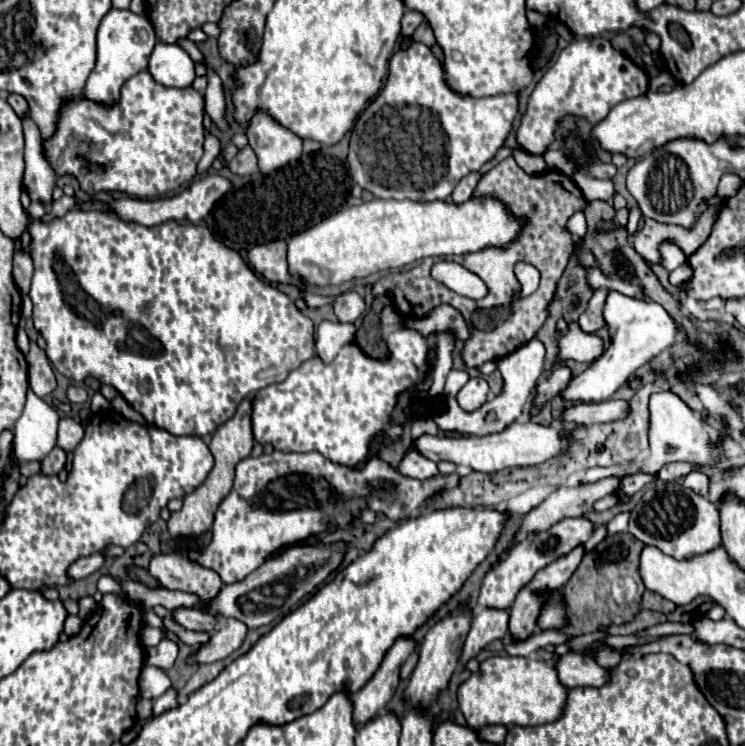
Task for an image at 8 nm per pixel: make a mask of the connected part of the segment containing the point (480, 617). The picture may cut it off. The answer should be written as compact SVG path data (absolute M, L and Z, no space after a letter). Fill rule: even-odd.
M478 609L462 649L460 667L466 667L466 663L472 657L476 657L490 641L502 639L506 633L508 633L508 611Z

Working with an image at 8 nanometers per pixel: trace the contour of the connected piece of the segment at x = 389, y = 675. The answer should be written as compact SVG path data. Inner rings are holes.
M398 639L392 649L386 653L382 665L374 673L374 677L356 693L350 695L352 701L352 721L354 725L364 725L374 719L386 703L392 699L398 687L400 665L414 651L414 643L410 639Z

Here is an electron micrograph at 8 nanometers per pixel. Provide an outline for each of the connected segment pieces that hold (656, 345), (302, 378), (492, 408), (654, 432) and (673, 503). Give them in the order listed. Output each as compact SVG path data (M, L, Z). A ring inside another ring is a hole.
M610 291L606 299L604 319L610 327L610 345L600 359L596 359L584 373L574 377L562 391L562 399L568 403L600 403L610 399L628 381L630 375L648 367L648 361L670 347L680 333L680 325L662 305L654 301L646 303L642 299L632 299L618 291Z
M400 327L388 337L388 357L374 359L366 355L358 345L346 345L340 353L330 361L322 363L318 355L304 361L298 369L294 369L284 383L270 385L258 391L252 397L252 429L254 439L264 445L270 443L278 451L318 451L326 459L338 465L356 467L362 463L368 453L374 437L380 433L388 441L398 441L402 437L404 427L392 421L392 411L398 403L398 395L414 387L418 381L432 373L432 365L428 363L428 353L436 349L438 337L436 333L422 335L420 331Z
M538 339L528 341L526 345L522 345L520 349L516 349L514 353L502 357L498 361L498 369L500 369L502 379L504 379L504 389L502 389L500 395L496 395L492 401L486 401L474 413L462 411L454 397L442 397L436 413L432 413L434 423L442 431L460 431L464 435L490 435L490 433L504 431L510 423L514 423L522 415L528 395L530 395L530 391L534 389L538 377L544 371L544 345Z
M662 391L662 393L654 393L652 399L650 399L650 457L644 459L644 461L626 463L626 465L588 469L580 483L592 483L592 481L600 481L600 479L606 479L606 477L624 479L624 477L636 475L636 473L656 473L666 463L672 463L672 461L686 461L686 463L690 461L694 465L706 467L708 463L720 461L722 455L724 455L722 445L714 443L708 437L708 433L704 433L700 417L676 393Z
M654 481L644 487L642 499L630 513L630 533L674 559L688 559L720 547L720 515L714 503L678 481Z

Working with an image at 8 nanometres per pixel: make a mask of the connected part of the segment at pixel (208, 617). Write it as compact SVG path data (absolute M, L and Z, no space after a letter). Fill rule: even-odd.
M178 609L172 615L174 615L176 623L180 623L184 629L190 629L190 631L210 633L216 625L216 615L200 611L200 609Z

